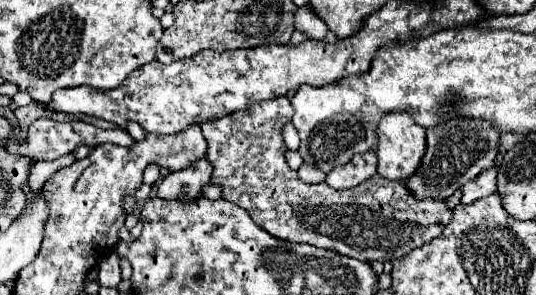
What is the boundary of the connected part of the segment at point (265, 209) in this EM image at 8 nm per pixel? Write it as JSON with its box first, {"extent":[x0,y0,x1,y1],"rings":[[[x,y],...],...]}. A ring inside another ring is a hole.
{"extent":[201,96,453,262],"rings":[[[281,96],[269,102],[255,102],[249,108],[249,114],[227,114],[225,118],[211,120],[201,124],[203,136],[207,140],[207,160],[213,164],[213,182],[221,186],[221,198],[229,200],[237,206],[243,206],[247,214],[259,224],[265,232],[275,238],[283,238],[287,242],[311,244],[317,248],[333,250],[337,254],[357,258],[363,262],[393,262],[409,254],[413,248],[419,248],[433,238],[437,238],[443,228],[453,218],[451,210],[445,208],[443,200],[417,200],[409,194],[403,182],[389,182],[379,174],[367,178],[355,188],[335,190],[325,182],[313,186],[299,180],[297,172],[291,170],[285,162],[285,142],[283,142],[283,126],[293,118],[291,100]]]}

